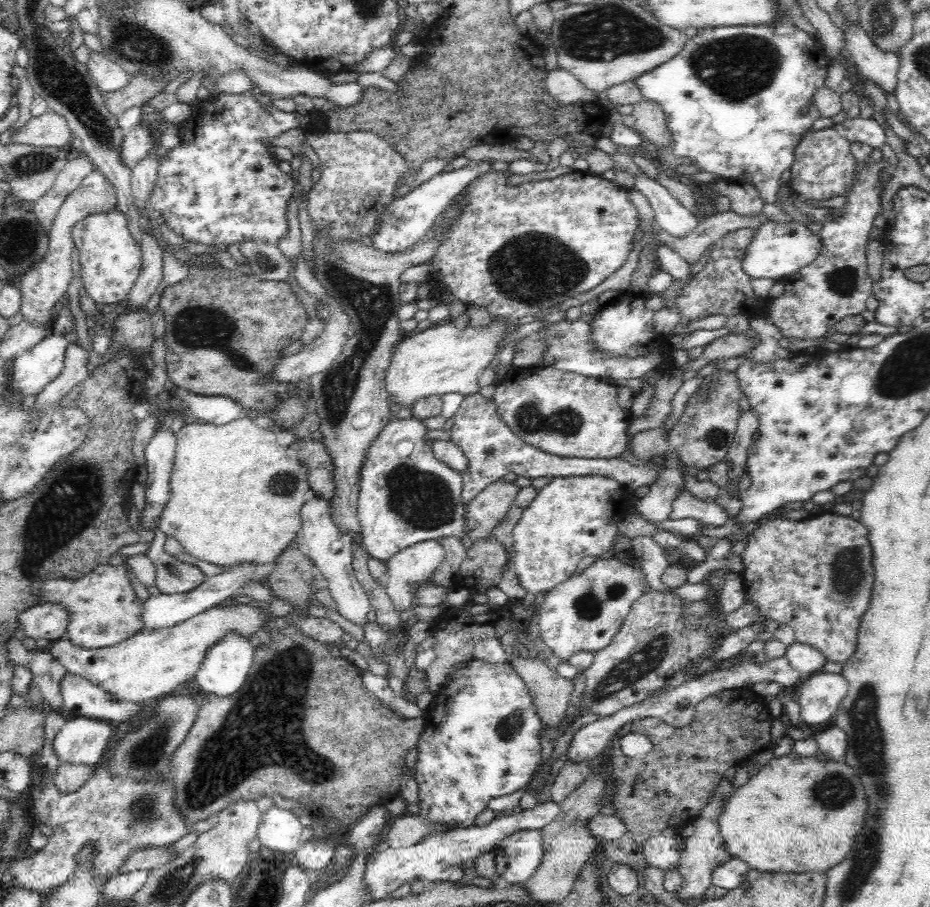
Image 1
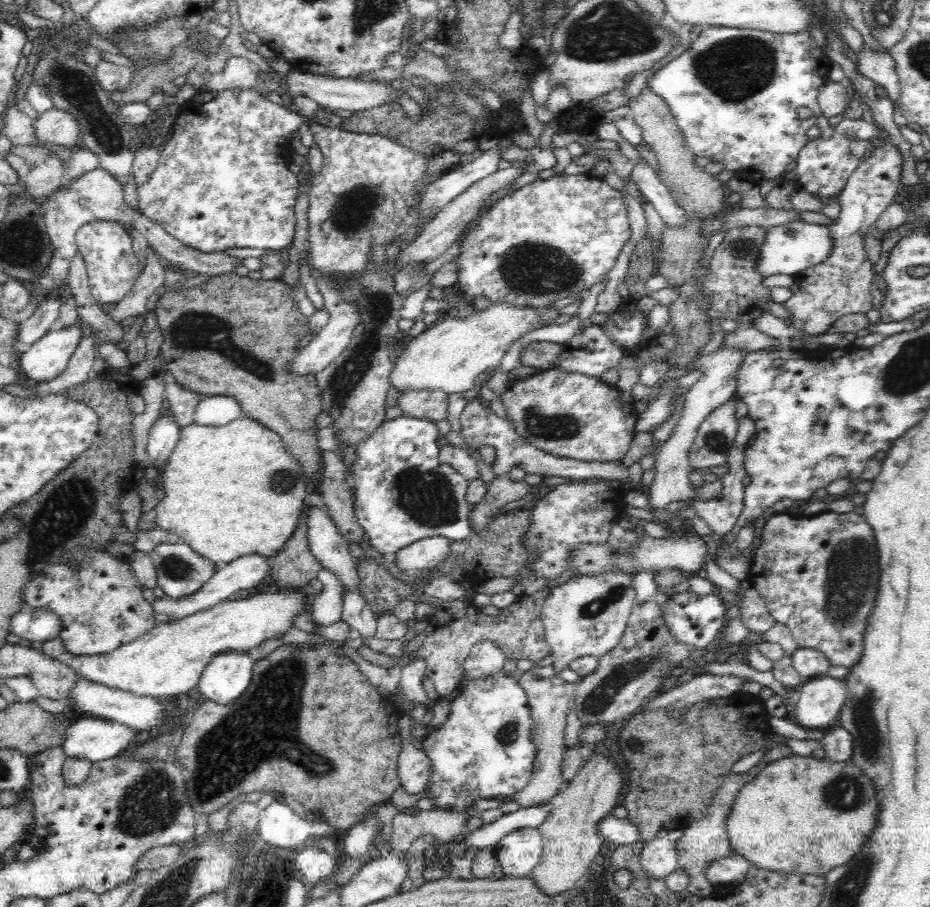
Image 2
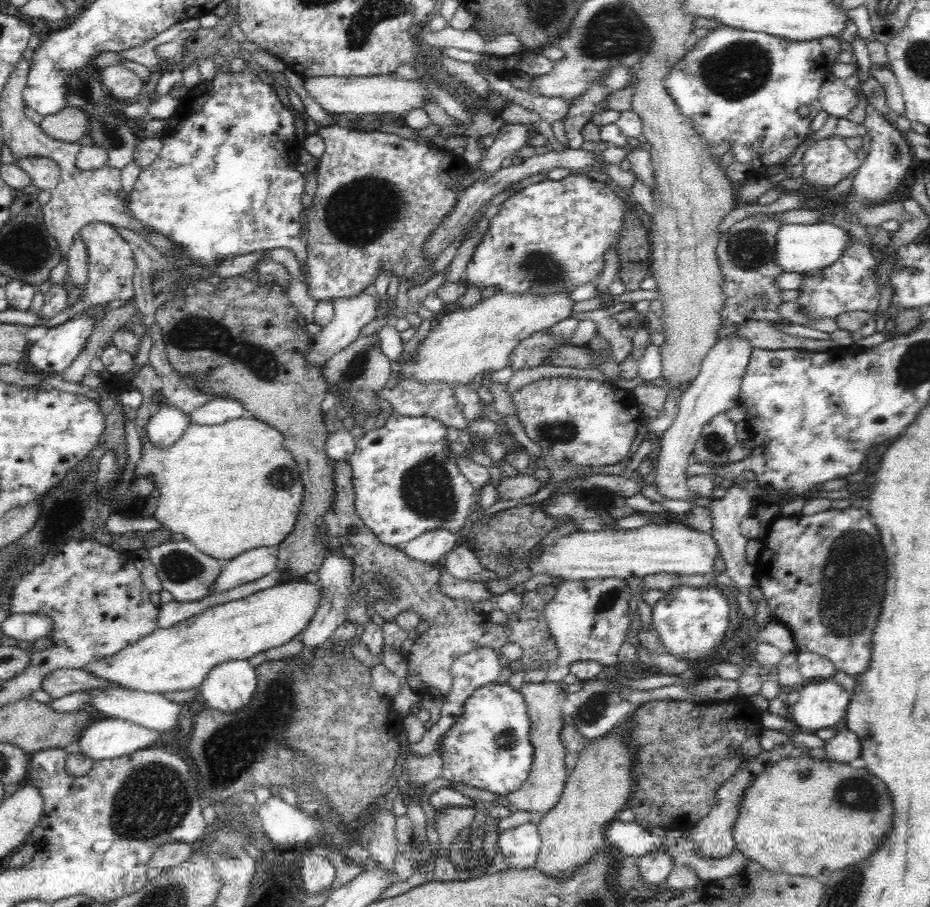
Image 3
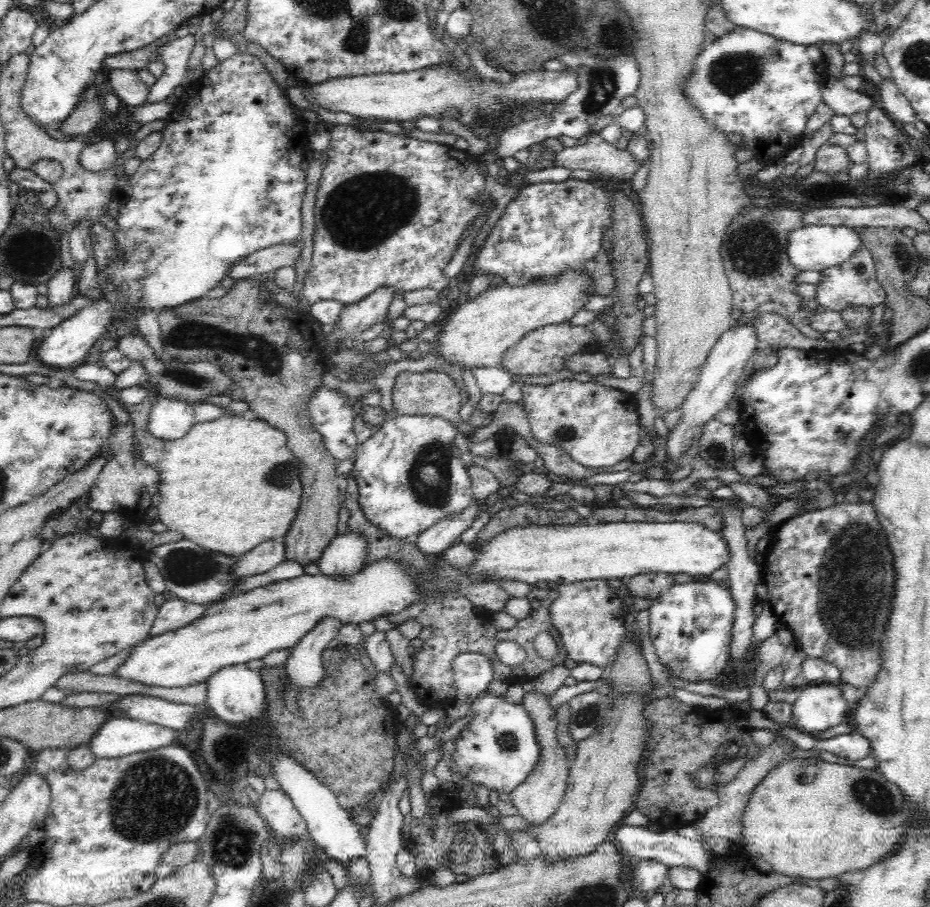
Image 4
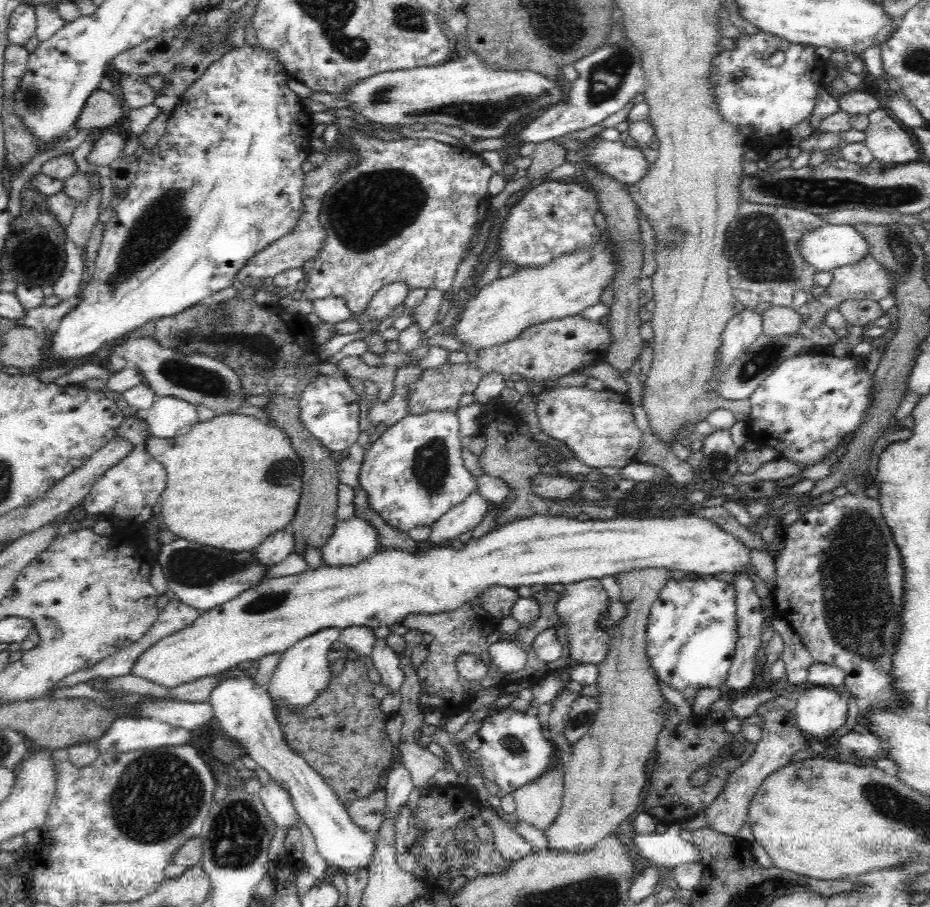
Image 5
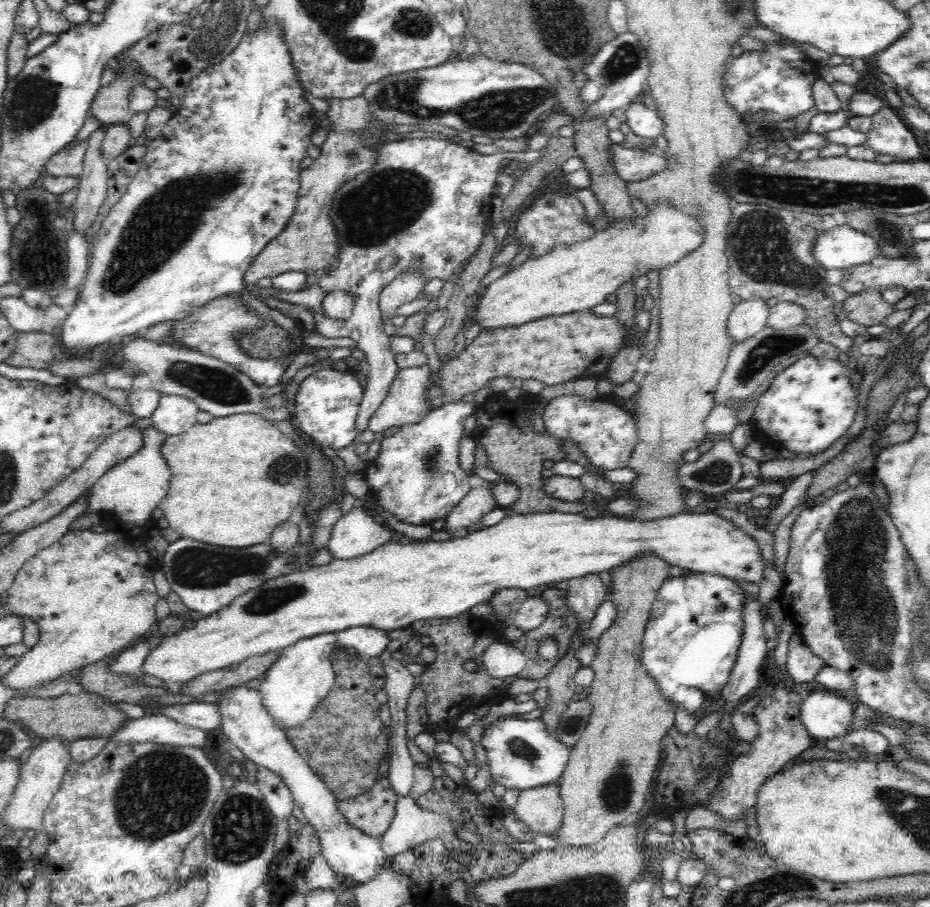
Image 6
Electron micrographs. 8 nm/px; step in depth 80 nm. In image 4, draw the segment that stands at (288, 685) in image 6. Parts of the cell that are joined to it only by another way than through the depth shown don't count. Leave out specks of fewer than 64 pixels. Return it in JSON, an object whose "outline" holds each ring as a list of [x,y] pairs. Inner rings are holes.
{"outline":[[[333,616],[320,618],[293,646],[285,666],[287,678],[298,688],[312,688],[324,676],[322,650],[336,638],[342,622]]]}

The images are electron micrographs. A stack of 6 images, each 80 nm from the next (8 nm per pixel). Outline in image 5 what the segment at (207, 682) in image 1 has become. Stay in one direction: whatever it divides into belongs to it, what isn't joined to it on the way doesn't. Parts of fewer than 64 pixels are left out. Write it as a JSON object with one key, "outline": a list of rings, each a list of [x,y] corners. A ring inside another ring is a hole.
{"outline":[[[237,667],[220,674],[208,700],[218,724],[227,736],[245,748],[247,756],[269,772],[272,781],[288,792],[295,812],[314,835],[318,853],[327,861],[328,868],[348,874],[368,867],[375,848],[374,836],[363,832],[350,819],[345,806],[322,776],[288,747],[274,716],[271,696],[253,678],[254,675]]]}

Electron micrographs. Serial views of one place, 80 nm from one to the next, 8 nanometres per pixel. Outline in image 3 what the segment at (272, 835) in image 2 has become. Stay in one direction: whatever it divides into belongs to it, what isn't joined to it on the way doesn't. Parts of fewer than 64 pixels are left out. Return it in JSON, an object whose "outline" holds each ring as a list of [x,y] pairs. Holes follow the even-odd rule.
{"outline":[[[278,797],[259,806],[259,816],[266,840],[291,850],[303,849],[311,838],[324,830],[320,820],[312,819]]]}

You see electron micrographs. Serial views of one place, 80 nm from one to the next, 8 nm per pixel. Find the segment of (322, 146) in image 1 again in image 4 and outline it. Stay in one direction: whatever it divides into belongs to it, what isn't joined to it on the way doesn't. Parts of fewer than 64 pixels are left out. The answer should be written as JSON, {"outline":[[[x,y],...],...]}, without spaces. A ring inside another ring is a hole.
{"outline":[[[334,126],[328,129],[330,140],[328,148],[321,158],[324,160],[319,187],[315,194],[314,222],[315,232],[313,235],[313,253],[308,273],[305,275],[303,284],[303,299],[306,303],[315,303],[325,298],[337,300],[344,304],[354,304],[364,299],[370,292],[381,287],[382,284],[393,286],[398,291],[420,290],[420,288],[434,288],[443,293],[448,286],[448,279],[442,273],[446,264],[450,262],[456,242],[464,228],[472,222],[472,219],[480,212],[480,203],[474,203],[472,198],[484,190],[484,178],[476,169],[474,161],[468,152],[457,150],[451,146],[402,137],[388,132],[360,132],[359,129],[349,126]]]}

